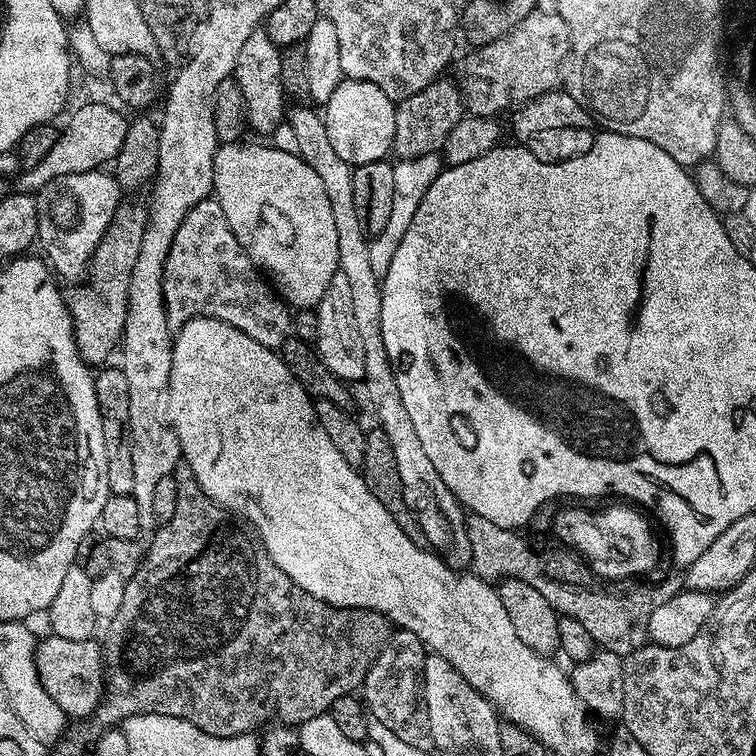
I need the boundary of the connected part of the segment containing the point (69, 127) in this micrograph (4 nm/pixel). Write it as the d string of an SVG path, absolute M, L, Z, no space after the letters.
M88 102L78 107L69 118L65 128L59 131L58 138L50 152L42 158L40 164L31 169L21 171L18 175L17 191L36 193L44 188L56 177L64 177L66 174L86 173L97 171L104 163L111 163L122 148L122 141L126 138L129 119L122 116L116 109L102 102Z

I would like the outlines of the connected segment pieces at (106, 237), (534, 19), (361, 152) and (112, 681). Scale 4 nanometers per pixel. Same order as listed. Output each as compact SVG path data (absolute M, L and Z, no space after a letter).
M128 198L121 199L120 204L116 208L116 213L114 218L110 222L110 226L106 226L106 230L102 234L102 238L98 242L96 247L96 252L92 256L92 263L90 265L90 275L87 277L88 288L76 288L80 286L72 286L67 289L66 299L68 301L68 312L72 315L72 333L76 336L76 345L78 346L78 354L80 359L84 361L85 364L89 366L100 366L105 363L104 360L112 351L115 353L117 351L118 345L121 343L122 337L124 335L124 323L126 322L126 310L128 309L128 287L130 286L130 278L132 277L132 271L134 270L134 262L138 262L138 250L142 250L142 234L146 230L148 225L148 204L142 202L139 204L136 200L128 200Z
M538 6L530 14L526 14L522 22L506 30L502 38L494 38L494 42L473 47L471 51L472 53L460 64L458 87L471 115L496 118L501 115L499 112L515 110L520 105L528 104L534 98L561 87L570 51L570 30L559 12L555 10L547 12L544 6Z
M341 80L334 94L322 104L322 115L326 134L334 146L338 158L353 166L366 162L378 162L393 151L394 118L396 104L374 82L365 80Z
M177 464L171 476L178 486L178 503L174 510L174 518L163 521L159 525L160 529L153 534L148 548L146 544L140 569L126 581L122 606L107 625L108 641L103 641L102 644L107 656L106 687L102 697L105 725L116 726L138 714L166 714L182 718L211 736L230 738L255 733L259 724L275 722L280 726L299 726L309 722L310 718L329 713L338 698L355 693L363 685L370 666L378 658L382 646L386 646L390 635L390 621L380 612L369 608L334 608L331 604L314 598L314 594L306 594L306 590L299 588L276 565L274 558L270 558L256 529L244 517L237 516L235 512L222 507L204 493L188 464Z

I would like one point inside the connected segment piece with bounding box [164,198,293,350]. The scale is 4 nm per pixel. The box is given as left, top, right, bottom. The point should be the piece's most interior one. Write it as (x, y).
(207, 273)

